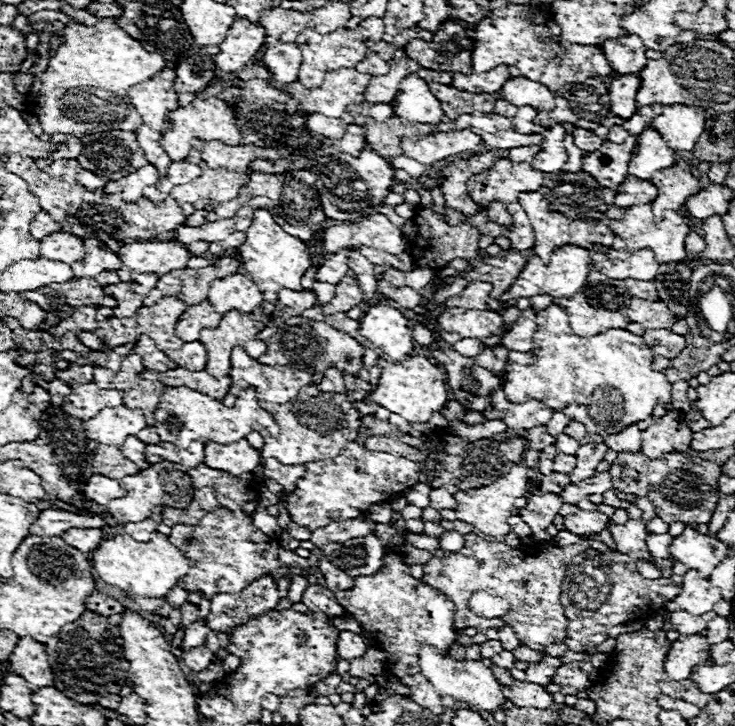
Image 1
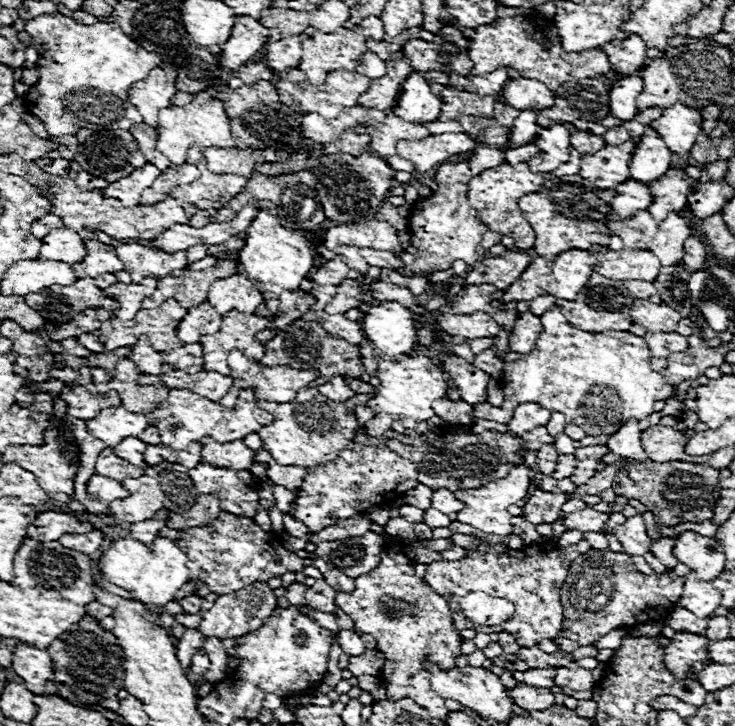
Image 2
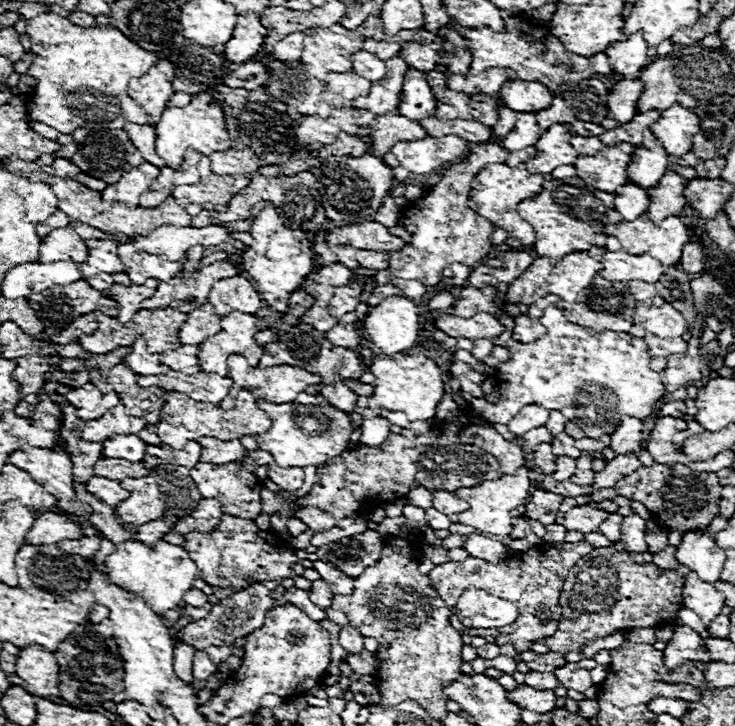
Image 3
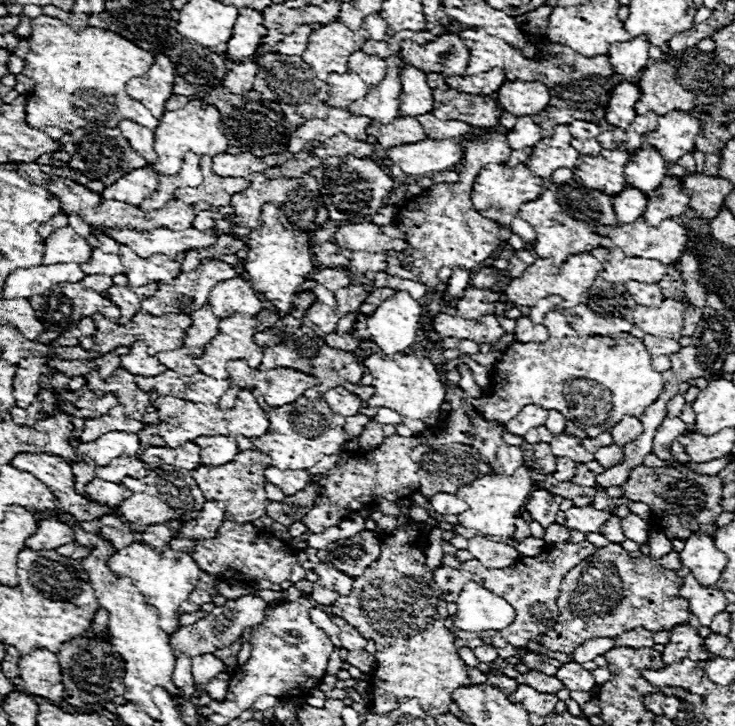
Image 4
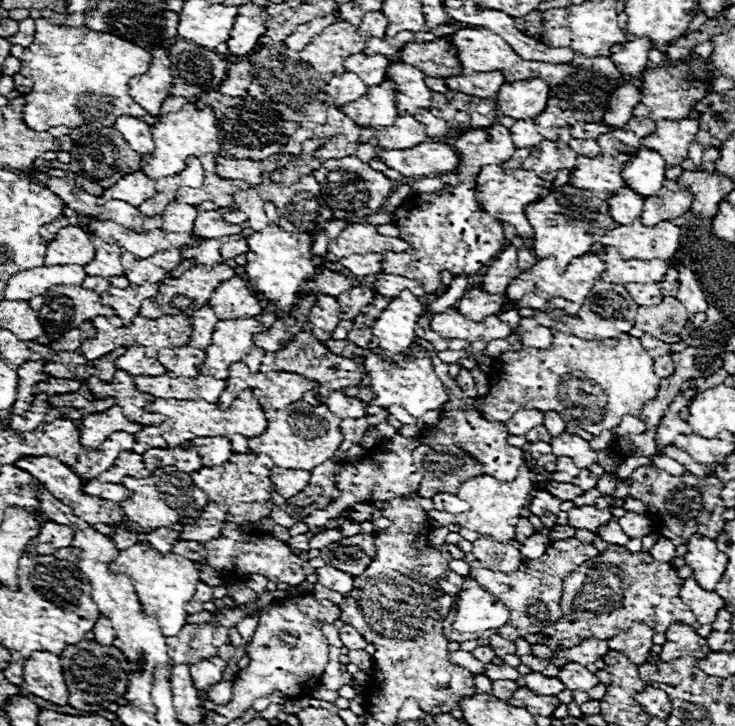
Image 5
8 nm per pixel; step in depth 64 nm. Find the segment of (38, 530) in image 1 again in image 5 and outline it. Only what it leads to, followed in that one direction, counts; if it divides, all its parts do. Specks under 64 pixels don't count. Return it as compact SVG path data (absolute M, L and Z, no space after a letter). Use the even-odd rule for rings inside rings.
M46 522L46 524L42 524L40 534L34 540L30 540L30 544L26 546L26 552L30 556L48 556L60 548L70 546L72 538L74 538L74 532L70 528L66 528L64 524Z

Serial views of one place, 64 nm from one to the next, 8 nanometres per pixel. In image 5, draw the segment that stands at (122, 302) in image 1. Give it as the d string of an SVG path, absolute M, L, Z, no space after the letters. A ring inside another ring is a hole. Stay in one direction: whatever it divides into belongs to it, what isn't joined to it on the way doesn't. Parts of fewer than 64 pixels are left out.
M144 284L144 286L130 286L130 288L116 288L110 286L106 292L100 294L102 304L110 304L116 310L116 316L130 324L134 316L138 316L140 304L144 298L152 298L158 294L158 284Z

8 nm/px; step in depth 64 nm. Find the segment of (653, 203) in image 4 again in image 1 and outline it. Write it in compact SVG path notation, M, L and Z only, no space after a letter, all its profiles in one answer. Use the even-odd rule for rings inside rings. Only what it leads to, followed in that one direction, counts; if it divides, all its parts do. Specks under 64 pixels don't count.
M686 162L674 164L674 168L666 168L666 172L656 172L652 176L652 184L658 188L658 198L652 204L654 222L660 222L664 210L678 210L686 204L686 198L700 190L698 178L690 174L692 166Z

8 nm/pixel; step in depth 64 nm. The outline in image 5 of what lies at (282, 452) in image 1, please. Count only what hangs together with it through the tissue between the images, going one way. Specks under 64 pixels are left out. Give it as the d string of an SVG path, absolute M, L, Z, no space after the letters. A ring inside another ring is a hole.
M300 400L290 404L284 410L272 410L270 404L262 404L266 412L266 432L262 436L256 436L254 440L248 440L250 454L266 454L274 460L276 466L280 468L292 468L292 470L312 470L318 464L330 460L334 452L338 450L342 442L342 432L340 432L340 420L328 412L328 408L322 406L310 406L308 402Z

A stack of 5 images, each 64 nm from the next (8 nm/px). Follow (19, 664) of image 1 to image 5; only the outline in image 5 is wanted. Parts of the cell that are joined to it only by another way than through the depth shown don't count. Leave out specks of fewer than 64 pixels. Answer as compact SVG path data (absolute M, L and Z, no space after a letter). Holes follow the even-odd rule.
M34 652L24 662L26 692L44 698L56 706L68 704L68 686L60 666L60 658L50 652Z

